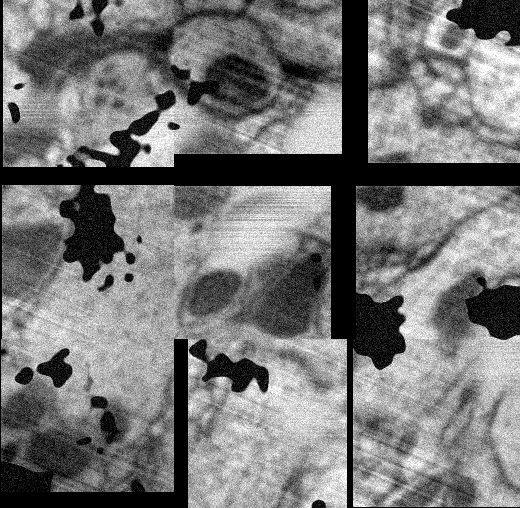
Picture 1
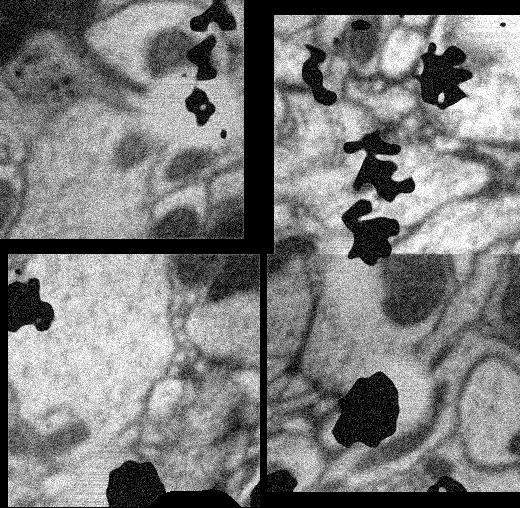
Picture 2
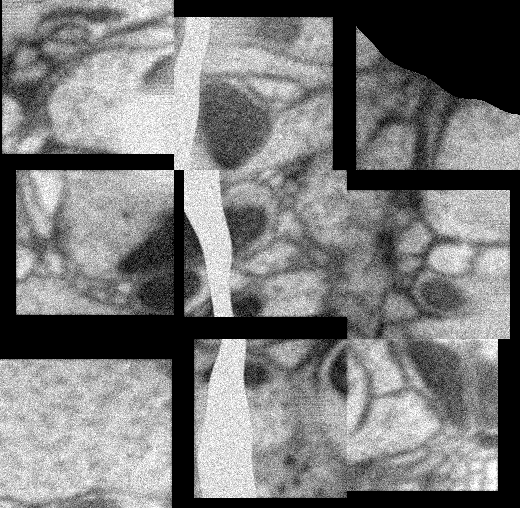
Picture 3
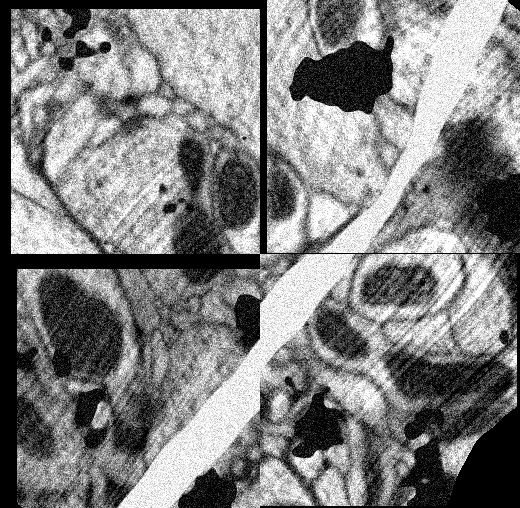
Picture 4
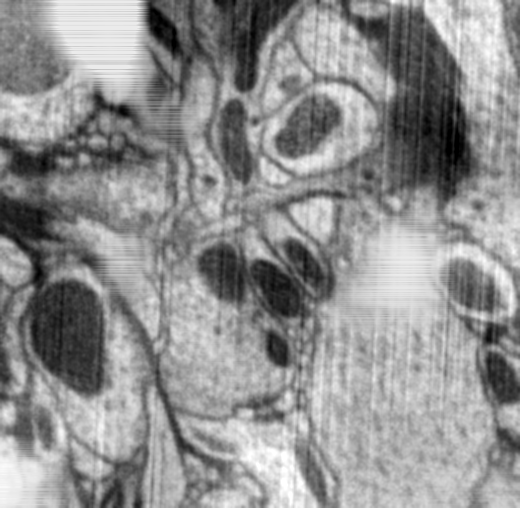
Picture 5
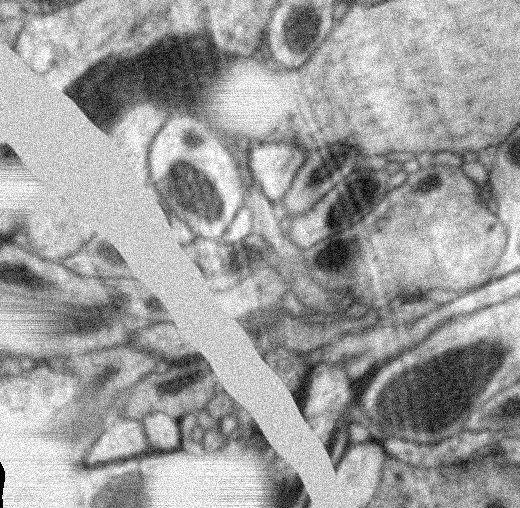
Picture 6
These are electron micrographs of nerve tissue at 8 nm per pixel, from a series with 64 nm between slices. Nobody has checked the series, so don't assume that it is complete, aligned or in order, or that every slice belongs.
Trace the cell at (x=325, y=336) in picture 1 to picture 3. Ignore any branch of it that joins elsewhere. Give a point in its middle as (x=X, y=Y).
(x=228, y=171)

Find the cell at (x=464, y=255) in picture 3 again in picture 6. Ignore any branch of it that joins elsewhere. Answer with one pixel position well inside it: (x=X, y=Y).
(x=162, y=433)

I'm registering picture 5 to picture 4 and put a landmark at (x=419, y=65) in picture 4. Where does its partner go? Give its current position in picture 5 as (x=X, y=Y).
(x=487, y=213)

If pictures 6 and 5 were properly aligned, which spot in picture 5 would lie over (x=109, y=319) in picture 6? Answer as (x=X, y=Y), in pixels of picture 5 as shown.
(x=225, y=59)

